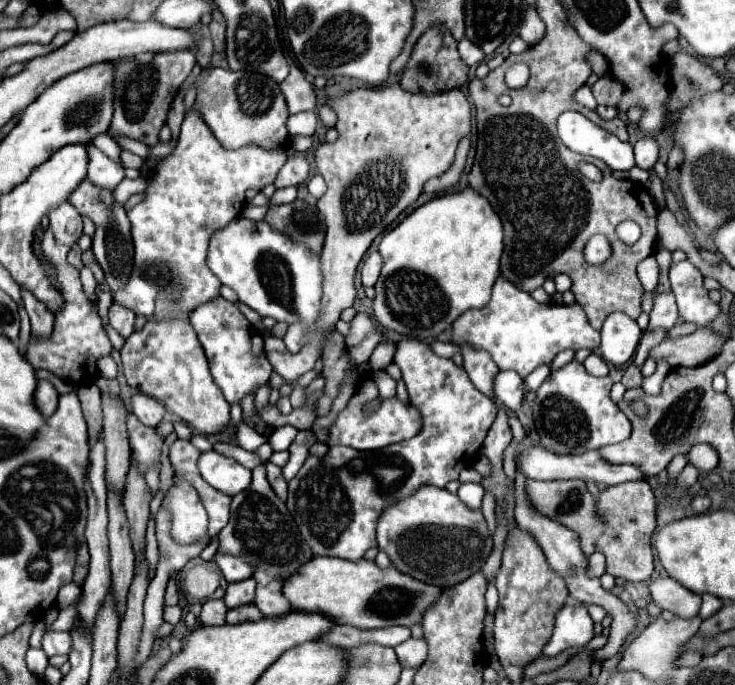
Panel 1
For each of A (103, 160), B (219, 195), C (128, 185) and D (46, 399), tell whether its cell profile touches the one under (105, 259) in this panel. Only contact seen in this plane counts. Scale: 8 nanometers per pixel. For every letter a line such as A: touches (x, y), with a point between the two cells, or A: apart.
A: touches (98, 186)
B: touches (134, 252)
C: touches (116, 200)
D: apart

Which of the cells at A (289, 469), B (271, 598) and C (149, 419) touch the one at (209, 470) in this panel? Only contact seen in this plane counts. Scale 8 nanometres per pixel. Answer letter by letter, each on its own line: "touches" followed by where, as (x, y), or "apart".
A: apart
B: touches (247, 487)
C: apart

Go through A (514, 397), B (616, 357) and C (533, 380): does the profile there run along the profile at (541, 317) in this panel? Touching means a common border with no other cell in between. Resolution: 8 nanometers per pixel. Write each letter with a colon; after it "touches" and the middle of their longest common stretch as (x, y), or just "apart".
A: touches (514, 371)
B: touches (599, 339)
C: touches (536, 368)

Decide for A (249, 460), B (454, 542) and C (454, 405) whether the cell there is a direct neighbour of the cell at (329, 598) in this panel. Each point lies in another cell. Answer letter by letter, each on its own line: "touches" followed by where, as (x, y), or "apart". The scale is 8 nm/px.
A: apart
B: touches (416, 579)
C: touches (339, 557)

